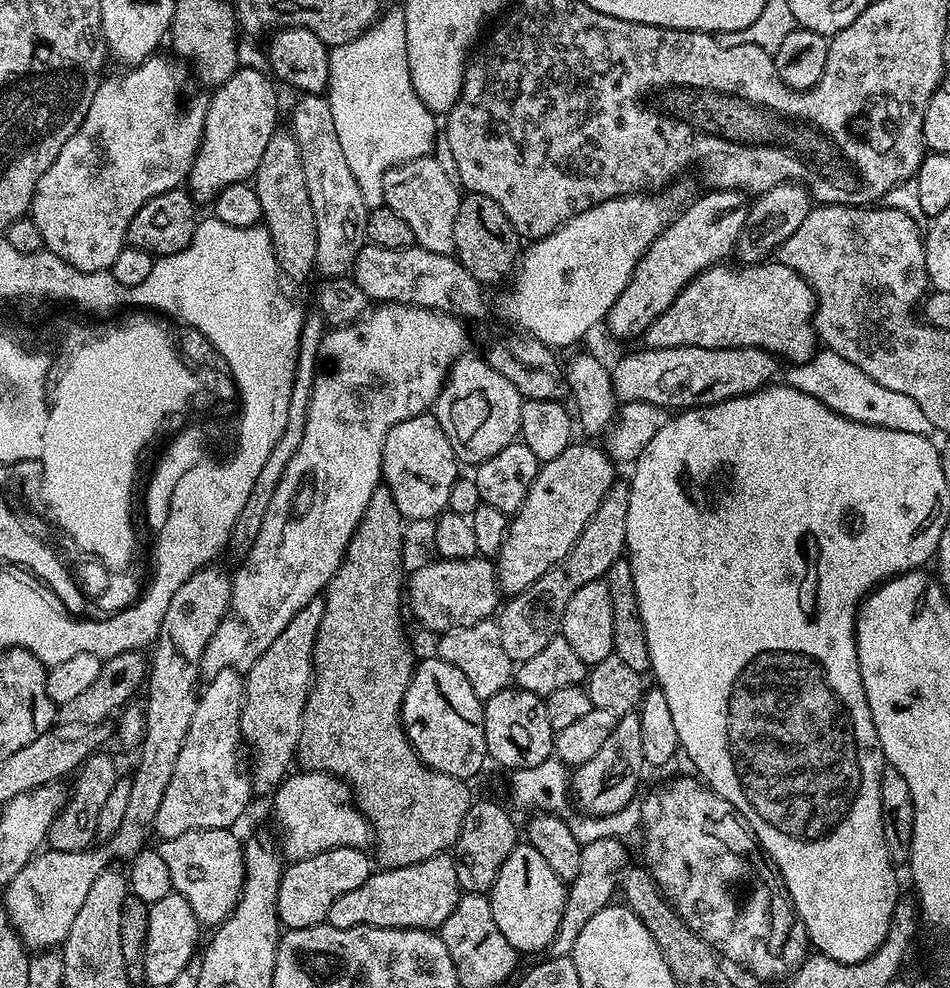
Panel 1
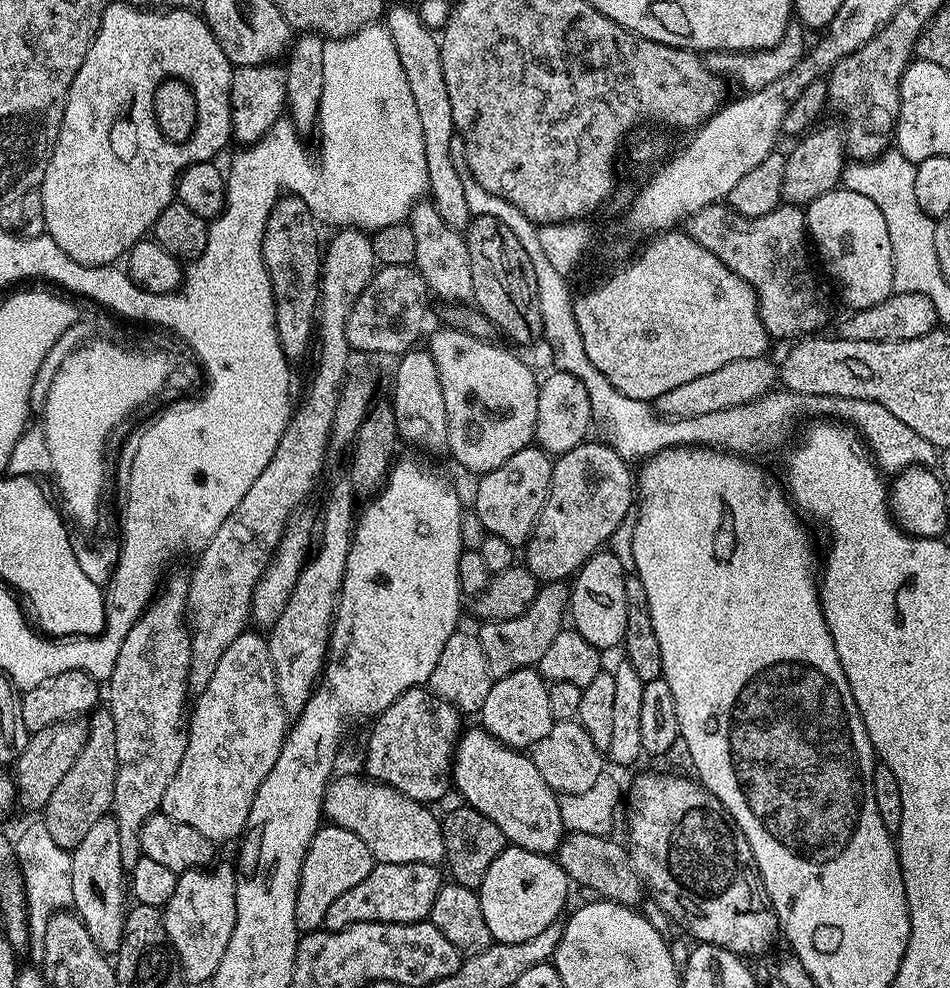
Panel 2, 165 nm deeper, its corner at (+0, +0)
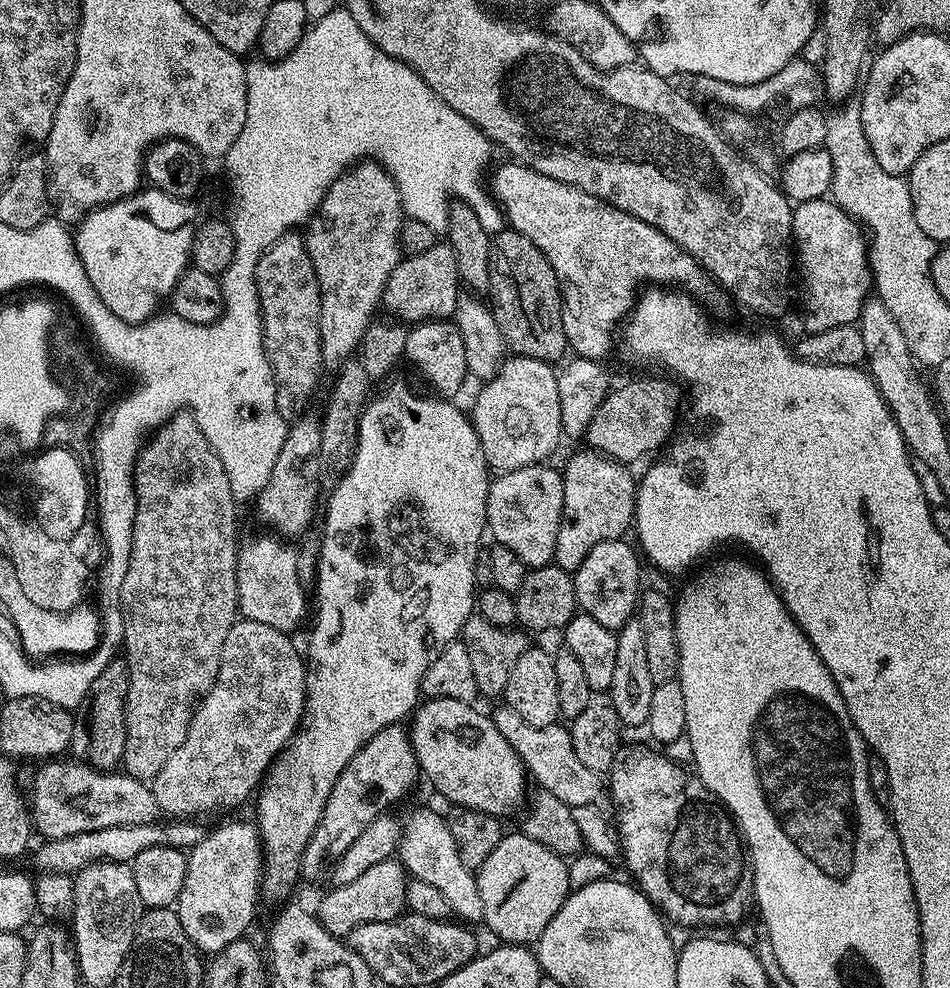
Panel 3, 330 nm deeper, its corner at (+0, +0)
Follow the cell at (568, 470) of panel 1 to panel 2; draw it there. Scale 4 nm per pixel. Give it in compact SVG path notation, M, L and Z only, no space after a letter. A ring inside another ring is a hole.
M581 442L574 446L574 450L555 457L548 501L542 506L540 516L523 549L525 552L522 552L523 563L536 575L537 581L564 582L575 577L580 567L607 545L604 543L623 526L624 519L627 516L629 519L634 508L634 472L628 468L631 468L629 461L623 460L613 448L603 442Z

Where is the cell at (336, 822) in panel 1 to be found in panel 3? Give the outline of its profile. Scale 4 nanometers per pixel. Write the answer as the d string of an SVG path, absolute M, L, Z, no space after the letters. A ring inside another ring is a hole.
M425 806L418 808L417 812L402 824L398 849L400 863L404 865L409 877L430 882L430 886L441 892L453 917L464 922L483 921L482 894L478 894L478 882L473 869L462 866L462 858L458 858L458 846L454 846L454 834L450 834L447 819L431 813Z

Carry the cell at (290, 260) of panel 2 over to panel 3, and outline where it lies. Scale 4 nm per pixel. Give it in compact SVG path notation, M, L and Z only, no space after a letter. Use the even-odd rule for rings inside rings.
M293 230L274 242L256 264L256 289L262 318L264 353L270 362L276 387L276 408L286 422L305 415L320 388L320 372L325 371L320 337L320 287L310 262L304 237Z

